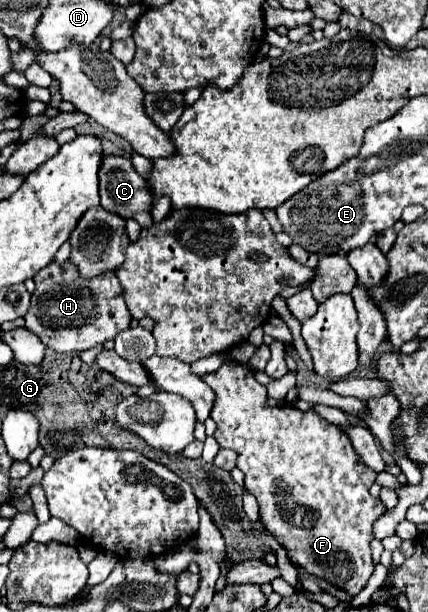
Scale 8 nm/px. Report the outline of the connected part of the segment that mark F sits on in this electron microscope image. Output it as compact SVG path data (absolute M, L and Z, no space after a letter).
M223 364L219 370L203 374L203 382L215 392L211 410L211 418L217 424L215 438L221 446L237 452L237 468L245 474L245 488L259 502L259 516L265 528L285 546L293 564L357 596L375 570L369 548L373 522L385 514L385 504L369 494L377 472L359 460L349 436L317 412L301 412L293 406L267 406L267 388L255 380L255 370L243 364Z

